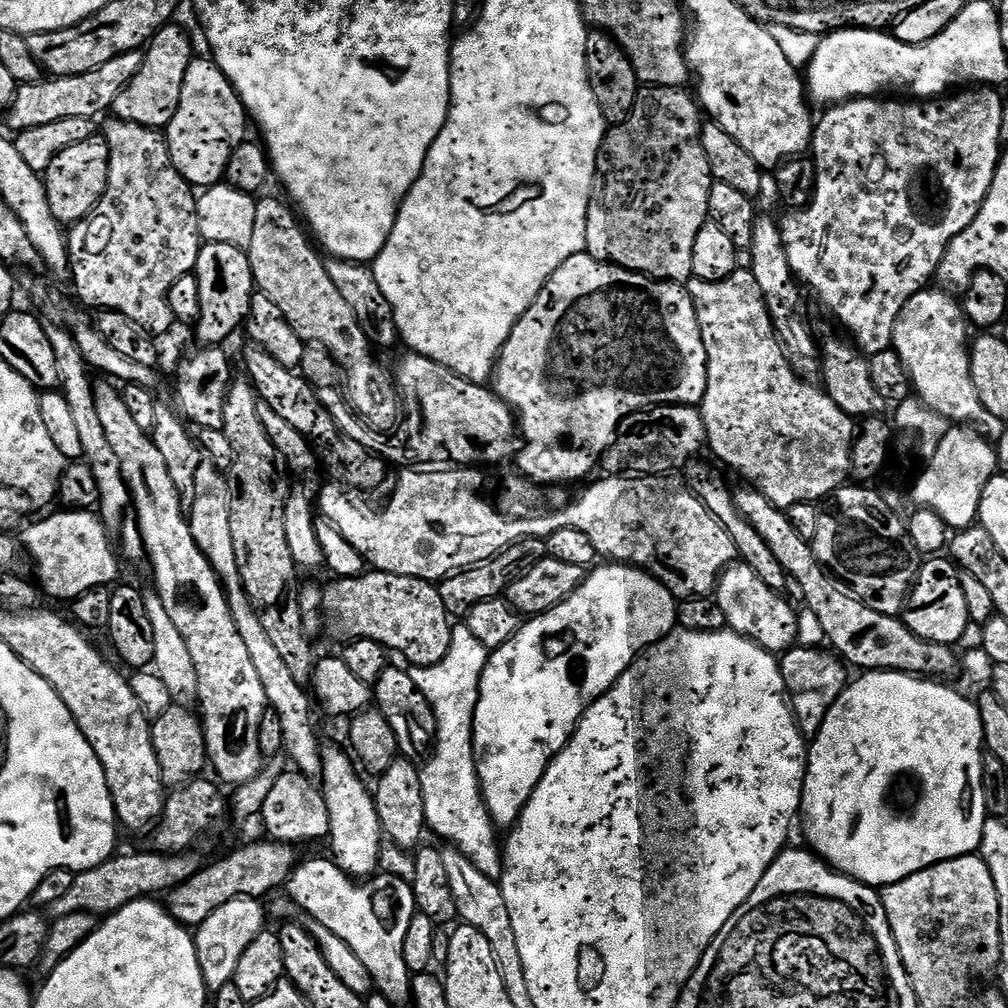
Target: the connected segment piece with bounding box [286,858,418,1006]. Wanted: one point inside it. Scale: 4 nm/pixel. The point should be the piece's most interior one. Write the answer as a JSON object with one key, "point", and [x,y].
{"point":[372,916]}

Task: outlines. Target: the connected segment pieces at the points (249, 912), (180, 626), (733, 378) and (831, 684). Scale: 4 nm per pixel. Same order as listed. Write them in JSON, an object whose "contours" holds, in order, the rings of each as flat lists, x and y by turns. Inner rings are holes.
{"contours":[[[256,898,226,902,226,906,218,906,218,910,214,910,214,914,210,914,210,918,206,918,206,922,202,922,195,929,198,966,202,966,202,978,209,993,215,994,222,990,222,986,232,983,234,970,238,970,238,961,246,951,246,946,250,946,250,942,254,942,254,938,258,938,258,934,265,931,266,908,260,904,263,903]],[[104,383,108,384,95,385,98,419,102,422,102,430,106,432,106,442,118,458,118,466,122,470,128,493,132,495,131,507,136,508,134,519,142,534,146,564,147,567,152,567,152,576,156,579,154,591,162,598,166,614,170,614,174,626,182,634,186,647,190,649,194,670,198,673,196,699,206,734,208,763,211,771,216,771,225,785,249,784,266,767,266,758,258,746,258,726,262,726,262,714,269,711,266,690,262,690,262,681,258,679,258,670,254,670,254,662,246,651,246,642,242,642,242,634,238,634,238,626,234,626,234,618,230,614,229,593,224,592,220,585,220,580,212,569,213,561,199,549,191,534,185,505,181,503,179,492,171,481,170,470,167,469,162,454,158,452,151,435,137,426,130,410,126,410,121,389,115,383]],[[737,270,730,278,713,284,693,278,686,287,696,307,708,359,706,394,698,405,704,419,707,447,712,447,713,454,726,467,745,476,751,487,770,498,775,508,786,510,790,506,820,502,831,496,850,476,853,417,834,406,827,392,815,383,801,380,792,369,770,322,762,289,758,282,754,282,754,274,751,270]],[[800,647,789,648,779,657,779,662,784,679,784,690,788,693,796,725,800,727,800,732,805,738,811,738,818,734,826,714,830,714,830,706,838,702,838,698,848,687,850,675,848,676,849,669,845,661,831,651,823,652,820,648]]]}

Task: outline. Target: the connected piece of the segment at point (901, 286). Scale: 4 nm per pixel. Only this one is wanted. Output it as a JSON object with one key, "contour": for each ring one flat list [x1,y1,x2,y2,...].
{"contour":[[980,86,975,90,960,90,952,94,957,94,957,96,949,95,947,98,928,98,923,102,912,102,916,104,888,100,892,98,845,100,843,104,831,105,825,111,828,113,821,120,819,117,815,121,810,156,816,166,816,188,807,206,789,211,788,217,779,221,782,246,786,246,786,258,790,260,792,275,807,291,809,288,832,311,833,318,842,327,848,328,847,335,869,358,892,348,896,319,902,314,906,302,910,302,914,294,929,287,931,280,928,279,931,276,935,277,940,271,942,254,946,254,950,242,958,238,958,234,962,234,962,230,966,230,970,222,974,222,986,194,990,194,996,167,1000,164,1002,155,1000,135,1004,132,1004,100,996,92,999,91,988,86]]}

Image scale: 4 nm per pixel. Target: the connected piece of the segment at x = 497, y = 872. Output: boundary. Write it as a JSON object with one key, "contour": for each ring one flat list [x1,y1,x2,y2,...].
{"contour":[[460,622,453,627,450,638,449,650,446,656,436,665,428,667,413,667,411,669,414,678,414,686,426,694,430,706,436,715,436,746,432,749,432,755,420,768,422,778,422,802,426,810,425,825,432,828,447,842,462,853,486,876,494,881,499,881,500,875,504,873,504,857,502,855,502,844,496,835,498,829,492,821,488,807,484,804,484,796,480,793,480,779,476,769,476,755,472,745,472,731,474,730,474,714,480,697,480,679,484,673,484,667,488,665,490,650,470,634,467,623]]}

